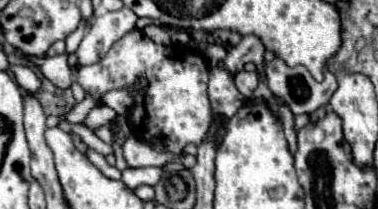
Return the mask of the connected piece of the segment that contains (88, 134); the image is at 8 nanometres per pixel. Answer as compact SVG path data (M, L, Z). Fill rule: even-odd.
M60 123L60 127L64 129L64 131L72 131L72 133L76 133L90 149L94 149L94 151L98 151L98 153L102 153L102 155L108 155L108 149L110 149L110 153L112 153L112 147L110 145L106 145L106 143L102 143L102 139L98 139L98 135L94 133L94 131L90 131L90 129L86 129L84 125L72 125L72 123Z

